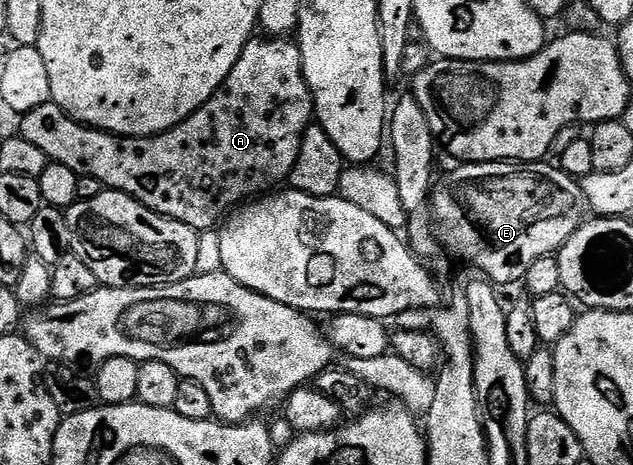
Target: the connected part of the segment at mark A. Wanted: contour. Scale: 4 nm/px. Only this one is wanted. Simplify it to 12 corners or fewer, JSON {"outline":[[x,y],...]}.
{"outline":[[253,38],[194,115],[129,138],[51,102],[26,142],[202,233],[289,179],[300,50]]}

